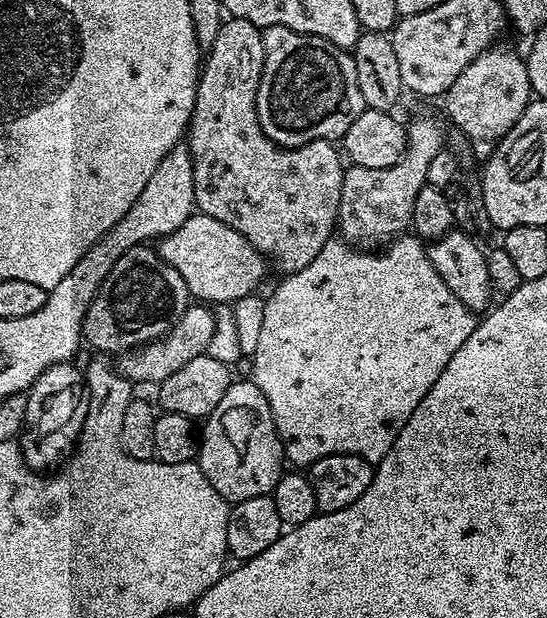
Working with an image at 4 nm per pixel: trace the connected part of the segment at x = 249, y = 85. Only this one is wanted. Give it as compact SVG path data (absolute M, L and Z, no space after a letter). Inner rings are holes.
M235 18L225 19L218 30L218 38L214 40L211 48L207 51L206 61L203 63L200 70L200 78L196 81L196 101L194 102L192 118L186 133L186 143L188 145L188 153L192 156L192 165L194 166L196 208L199 209L203 215L209 216L210 218L218 218L218 222L226 222L226 226L238 230L238 234L242 234L258 249L258 251L263 252L265 257L270 258L271 263L273 260L273 262L281 268L281 273L291 274L298 270L302 270L306 266L310 266L310 262L314 262L314 258L318 258L322 246L326 246L326 242L333 239L340 218L342 182L344 181L346 164L342 159L341 149L331 140L315 140L309 144L302 145L301 148L279 148L273 140L266 138L266 134L258 122L258 110L256 109L256 95L258 94L258 86L262 78L263 65L263 31L255 28L250 22L246 22L245 20L238 20Z

